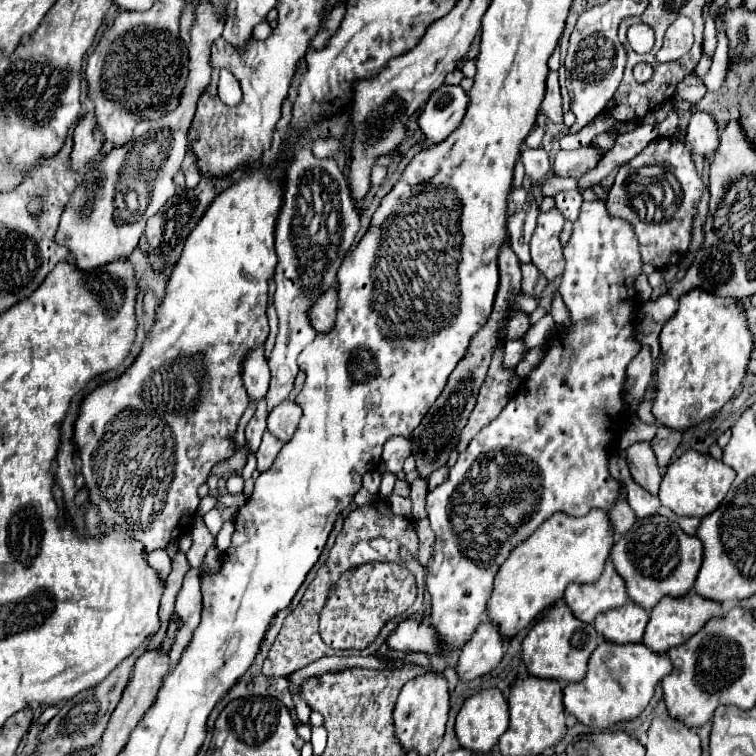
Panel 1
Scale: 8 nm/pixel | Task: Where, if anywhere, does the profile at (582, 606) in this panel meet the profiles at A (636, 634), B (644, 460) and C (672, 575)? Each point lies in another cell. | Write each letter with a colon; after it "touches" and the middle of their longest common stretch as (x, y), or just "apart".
A: touches (609, 609)
B: apart
C: touches (621, 577)

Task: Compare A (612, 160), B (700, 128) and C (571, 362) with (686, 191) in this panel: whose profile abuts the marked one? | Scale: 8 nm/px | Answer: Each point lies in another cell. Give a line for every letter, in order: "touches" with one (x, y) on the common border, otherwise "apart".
A: touches (638, 153)
B: touches (687, 145)
C: touches (632, 228)

